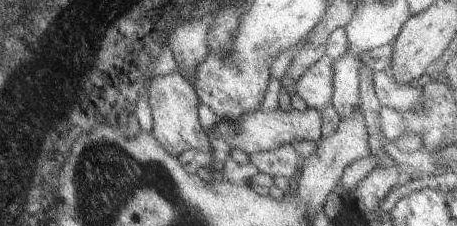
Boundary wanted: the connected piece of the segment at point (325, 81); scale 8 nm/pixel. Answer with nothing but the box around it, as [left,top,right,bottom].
[294,54,331,111]

